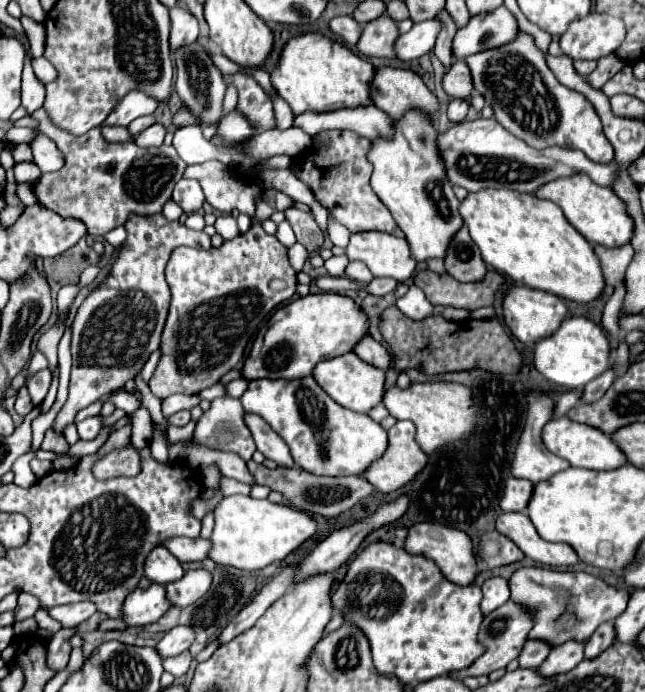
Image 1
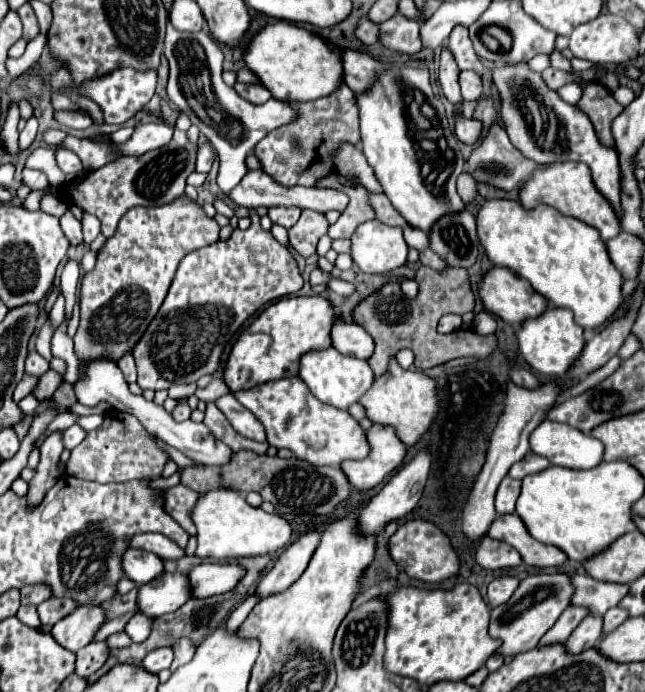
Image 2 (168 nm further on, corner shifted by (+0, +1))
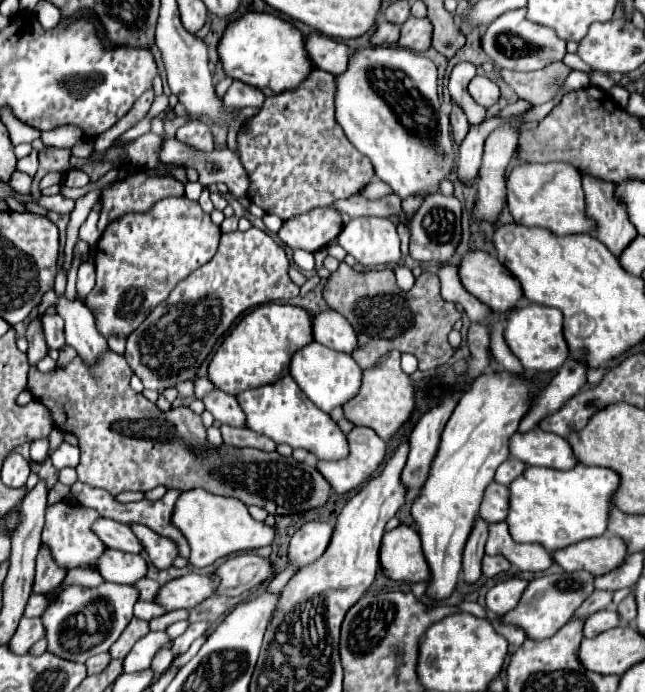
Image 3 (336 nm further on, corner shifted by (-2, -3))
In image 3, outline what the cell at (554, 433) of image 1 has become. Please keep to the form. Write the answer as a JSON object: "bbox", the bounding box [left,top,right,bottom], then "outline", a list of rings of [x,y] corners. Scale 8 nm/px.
{"bbox":[510,428,578,470],"outline":[[[534,428],[526,434],[514,434],[510,440],[510,456],[530,464],[558,470],[572,470],[578,466],[578,458],[570,442],[558,434]]]}

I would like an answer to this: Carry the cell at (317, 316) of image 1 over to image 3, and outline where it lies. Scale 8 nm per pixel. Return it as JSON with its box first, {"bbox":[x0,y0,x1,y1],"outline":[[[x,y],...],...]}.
{"bbox":[208,304,314,396],"outline":[[[262,304],[254,308],[238,322],[238,326],[216,350],[208,366],[208,378],[218,390],[232,396],[250,388],[278,382],[290,372],[292,356],[308,342],[314,342],[312,320],[314,316],[308,310],[292,304]]]}

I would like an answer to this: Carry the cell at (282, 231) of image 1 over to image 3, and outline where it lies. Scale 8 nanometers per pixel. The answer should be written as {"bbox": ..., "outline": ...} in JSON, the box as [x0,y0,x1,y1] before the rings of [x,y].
{"bbox":[238,68,374,220],"outline":[[[316,68],[298,88],[266,98],[250,126],[238,134],[240,160],[250,174],[250,200],[282,220],[298,218],[338,198],[350,198],[374,174],[370,160],[346,138],[334,116],[334,76]]]}

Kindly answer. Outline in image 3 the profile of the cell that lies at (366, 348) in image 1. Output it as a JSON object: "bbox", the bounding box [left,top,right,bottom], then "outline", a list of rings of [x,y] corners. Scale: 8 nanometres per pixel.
{"bbox":[314,310,358,354],"outline":[[[334,310],[314,316],[314,340],[346,354],[352,354],[358,348],[354,326]]]}

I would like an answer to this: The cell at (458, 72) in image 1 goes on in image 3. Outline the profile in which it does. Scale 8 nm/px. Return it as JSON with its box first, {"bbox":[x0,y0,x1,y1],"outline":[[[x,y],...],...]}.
{"bbox":[468,74,500,108],"outline":[[[476,74],[470,84],[468,84],[468,92],[470,96],[484,108],[490,108],[492,104],[498,102],[500,98],[500,88],[490,80],[486,78],[484,74]]]}

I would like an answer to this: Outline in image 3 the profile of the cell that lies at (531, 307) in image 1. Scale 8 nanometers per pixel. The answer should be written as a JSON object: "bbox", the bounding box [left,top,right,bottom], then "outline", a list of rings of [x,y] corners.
{"bbox":[460,252,524,314],"outline":[[[470,252],[460,262],[466,290],[496,314],[510,312],[524,298],[520,282],[486,252]]]}

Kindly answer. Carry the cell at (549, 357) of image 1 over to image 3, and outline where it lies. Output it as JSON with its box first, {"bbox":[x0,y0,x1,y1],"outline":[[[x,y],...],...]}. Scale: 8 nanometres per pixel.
{"bbox":[506,304,570,372],"outline":[[[526,304],[520,308],[514,308],[508,316],[508,324],[506,324],[506,342],[510,346],[510,350],[520,358],[522,366],[526,370],[534,370],[534,372],[554,372],[558,370],[570,350],[564,338],[564,330],[562,330],[562,312],[556,308],[548,308],[548,306],[538,306],[538,304]]]}

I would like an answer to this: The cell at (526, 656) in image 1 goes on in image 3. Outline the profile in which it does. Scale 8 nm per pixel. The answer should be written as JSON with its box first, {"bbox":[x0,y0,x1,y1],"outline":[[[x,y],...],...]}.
{"bbox":[574,590,612,620],"outline":[[[598,590],[598,592],[594,592],[592,596],[588,596],[588,598],[582,602],[582,606],[574,612],[574,618],[586,620],[588,616],[592,616],[592,614],[596,614],[596,612],[608,608],[610,604],[612,604],[612,592]]]}

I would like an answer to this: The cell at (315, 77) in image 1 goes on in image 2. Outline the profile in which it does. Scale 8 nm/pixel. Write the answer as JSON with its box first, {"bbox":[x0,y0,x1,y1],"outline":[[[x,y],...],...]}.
{"bbox":[244,22,342,100],"outline":[[[288,22],[264,26],[248,44],[244,52],[246,68],[252,70],[262,86],[270,90],[276,100],[316,100],[328,96],[342,82],[342,60],[336,46],[320,36]]]}

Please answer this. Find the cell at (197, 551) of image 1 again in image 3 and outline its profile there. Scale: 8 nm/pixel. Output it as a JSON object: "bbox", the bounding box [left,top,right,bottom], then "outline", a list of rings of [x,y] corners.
{"bbox":[94,518,146,554],"outline":[[[100,518],[94,524],[94,530],[102,538],[102,542],[106,542],[108,548],[122,550],[122,552],[132,552],[132,554],[144,554],[146,552],[142,542],[136,538],[136,534],[126,524]]]}

